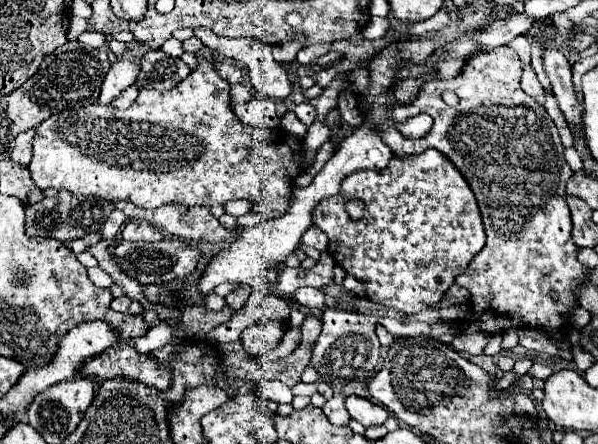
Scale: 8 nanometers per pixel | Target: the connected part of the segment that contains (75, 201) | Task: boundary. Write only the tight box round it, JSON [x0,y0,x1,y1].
[24,189,112,243]

